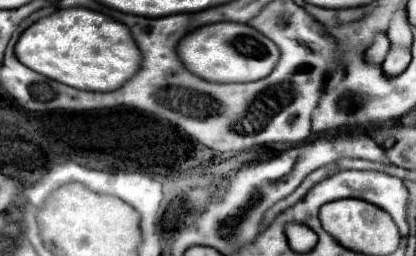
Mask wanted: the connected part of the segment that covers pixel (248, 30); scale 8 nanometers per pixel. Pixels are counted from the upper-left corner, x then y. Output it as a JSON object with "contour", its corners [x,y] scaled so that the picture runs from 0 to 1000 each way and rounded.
{"contour":[[[512,90],[478,105],[430,160],[425,207],[464,293],[517,324],[589,324],[632,309],[671,238],[666,176],[603,98],[584,90]]]}

